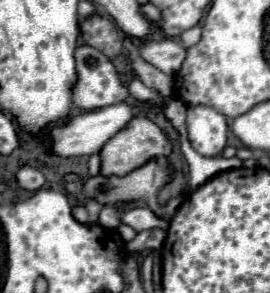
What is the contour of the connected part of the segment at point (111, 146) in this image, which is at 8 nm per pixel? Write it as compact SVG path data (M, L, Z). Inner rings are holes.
M135 115L119 133L115 133L101 149L101 173L103 175L125 175L137 167L141 167L149 159L165 157L171 153L171 143L165 133L149 119Z

